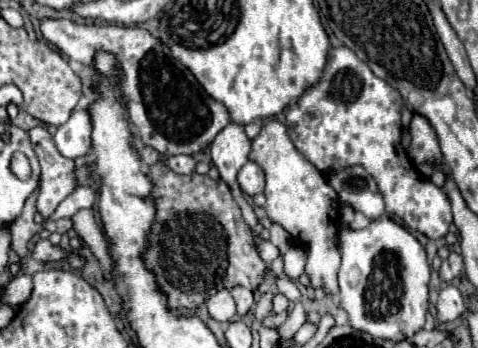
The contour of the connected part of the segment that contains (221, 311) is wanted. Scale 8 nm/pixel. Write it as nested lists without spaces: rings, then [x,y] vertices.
[[[228,290],[216,292],[216,294],[206,302],[206,306],[208,306],[210,316],[212,316],[214,320],[218,320],[218,322],[230,322],[230,320],[234,320],[234,316],[236,316],[236,304],[234,304],[234,300],[232,300],[232,296],[230,296]]]

